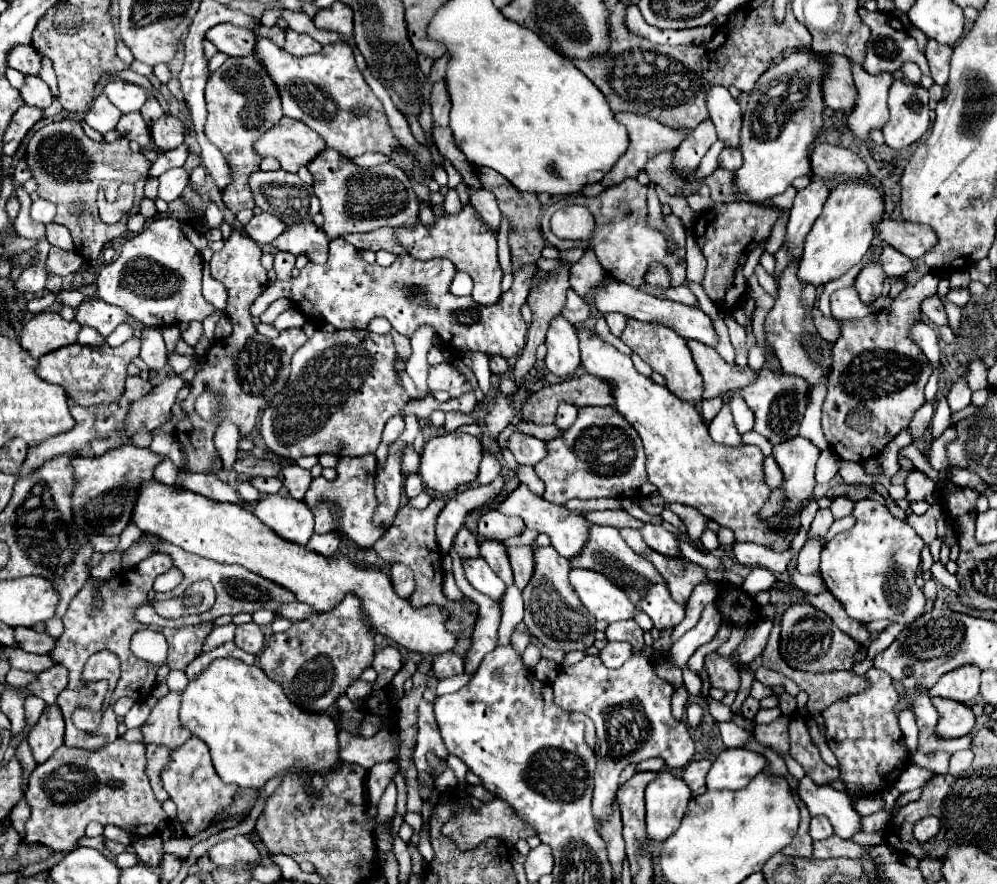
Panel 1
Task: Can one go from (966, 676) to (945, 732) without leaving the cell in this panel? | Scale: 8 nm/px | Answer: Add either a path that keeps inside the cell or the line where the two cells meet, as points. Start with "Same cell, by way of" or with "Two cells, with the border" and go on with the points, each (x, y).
Two cells, with the border (931, 699), (935, 697), (949, 698), (952, 700), (956, 700), (956, 702), (961, 702), (962, 704), (968, 705)

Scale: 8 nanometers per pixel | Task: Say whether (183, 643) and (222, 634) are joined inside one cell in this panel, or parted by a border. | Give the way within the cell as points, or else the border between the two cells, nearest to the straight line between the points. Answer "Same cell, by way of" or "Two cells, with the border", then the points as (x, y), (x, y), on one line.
Two cells, with the border (203, 652), (206, 638), (212, 633), (212, 630), (214, 630), (215, 628)

